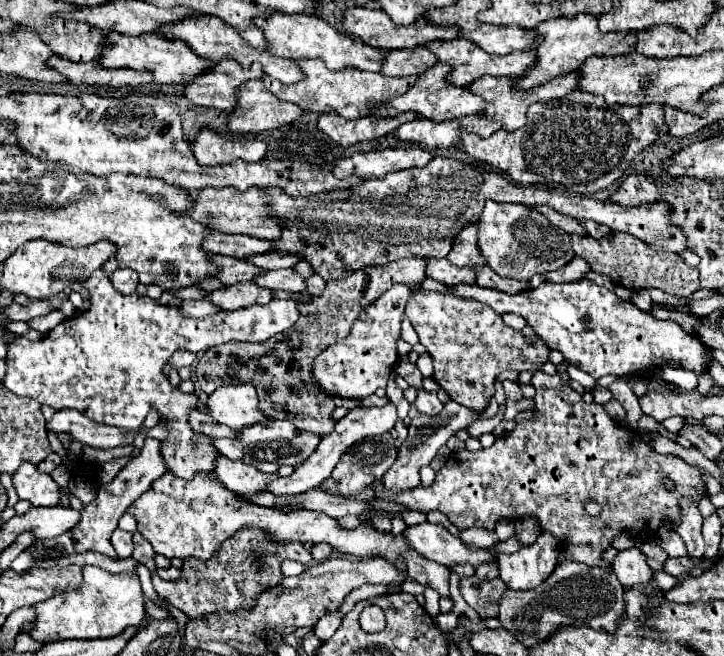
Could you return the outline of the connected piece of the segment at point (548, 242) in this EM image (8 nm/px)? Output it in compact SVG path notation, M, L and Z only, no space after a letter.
M488 200L478 220L478 248L488 266L514 280L530 280L534 274L558 270L574 258L570 234L550 224L540 212L524 204L500 204Z

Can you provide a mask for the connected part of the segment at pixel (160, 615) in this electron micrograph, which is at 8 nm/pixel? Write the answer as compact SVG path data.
M144 595L144 600L146 600L146 613L150 618L157 620L168 620L170 618L171 614L167 610L156 606L146 595Z

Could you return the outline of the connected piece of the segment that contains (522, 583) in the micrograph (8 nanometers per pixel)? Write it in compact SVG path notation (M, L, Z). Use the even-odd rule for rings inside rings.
M542 532L534 544L524 546L514 554L498 556L500 578L512 590L532 590L554 572L554 568L558 566L558 556L558 540Z

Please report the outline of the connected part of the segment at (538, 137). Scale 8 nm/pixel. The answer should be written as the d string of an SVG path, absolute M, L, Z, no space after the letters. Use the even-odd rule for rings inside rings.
M570 92L564 98L538 102L528 106L528 124L518 128L516 132L498 130L490 138L480 138L478 134L462 134L460 148L478 162L486 162L504 174L508 174L514 182L522 186L542 186L542 190L554 194L594 194L612 186L624 172L630 168L636 154L640 154L646 146L650 146L656 138L666 134L666 124L662 120L662 104L606 104L602 96L590 96L584 92Z

